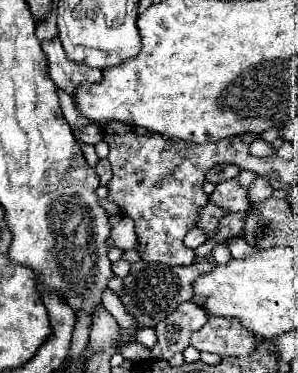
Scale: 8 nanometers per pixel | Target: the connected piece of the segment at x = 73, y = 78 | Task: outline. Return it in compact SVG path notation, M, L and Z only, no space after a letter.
M55 37L51 41L43 41L43 51L47 55L49 63L49 75L55 81L55 85L69 95L73 95L75 87L83 83L97 83L101 81L101 71L93 67L85 67L85 63L73 63L67 59L61 41Z

